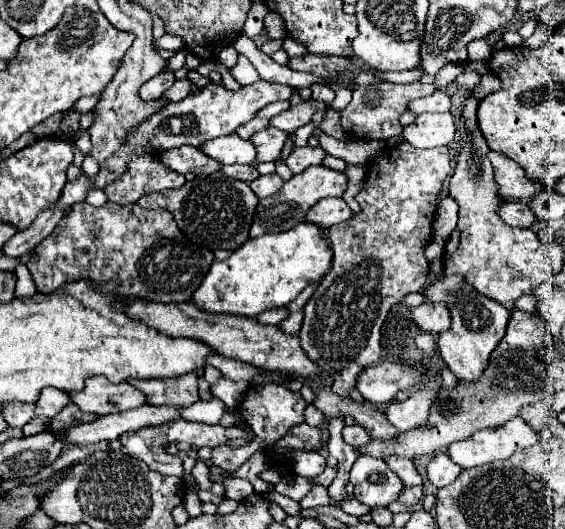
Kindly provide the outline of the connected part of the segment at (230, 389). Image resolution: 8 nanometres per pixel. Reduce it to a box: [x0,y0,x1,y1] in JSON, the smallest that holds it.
[211,378,249,408]

